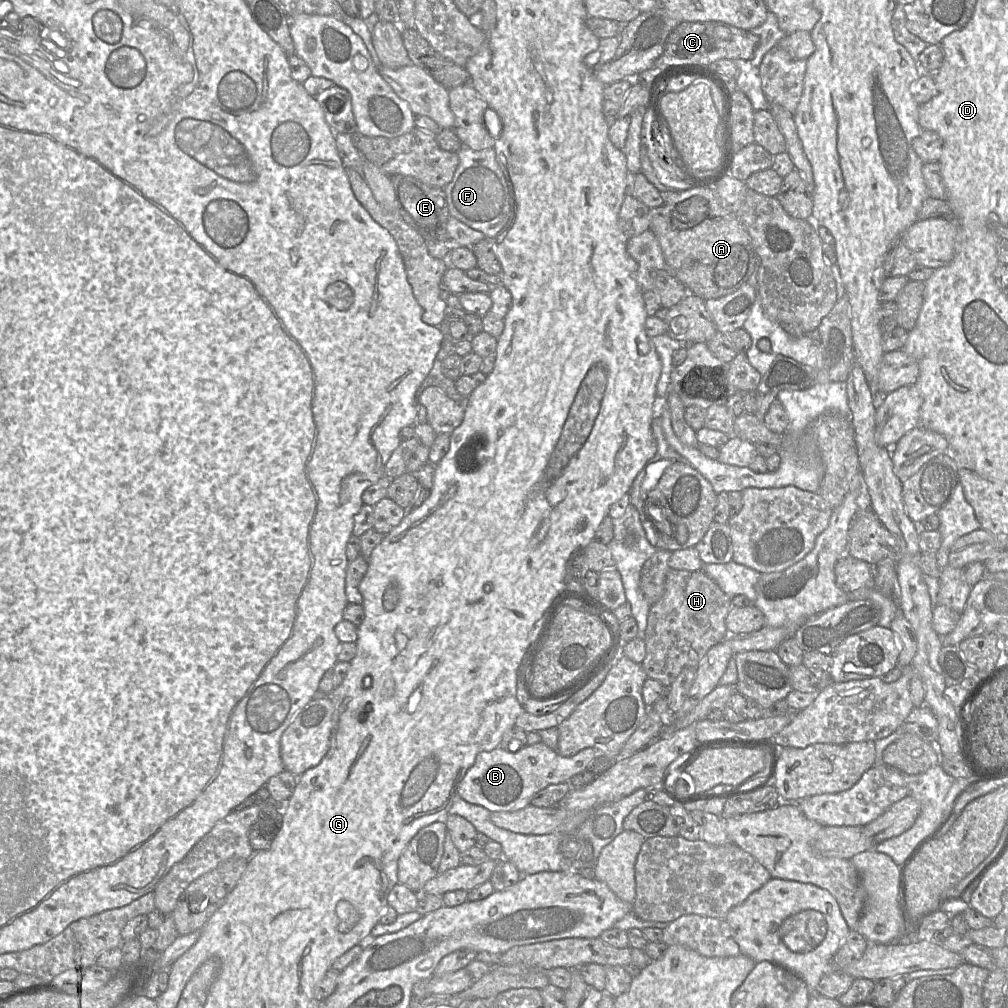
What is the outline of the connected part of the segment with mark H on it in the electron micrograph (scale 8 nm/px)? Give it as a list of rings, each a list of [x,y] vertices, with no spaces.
[[[670,569],[666,576],[665,591],[659,601],[650,606],[647,628],[642,635],[646,656],[641,664],[648,678],[669,687],[686,667],[697,667],[711,647],[727,637],[726,617],[732,607],[731,599],[704,571]]]

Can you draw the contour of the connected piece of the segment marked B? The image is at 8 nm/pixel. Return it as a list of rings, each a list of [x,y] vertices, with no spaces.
[[[543,742],[524,745],[517,752],[497,747],[480,752],[457,786],[457,795],[466,802],[491,812],[514,812],[530,805],[536,793],[551,784],[565,783],[572,776],[586,770],[597,756],[593,748],[585,748],[570,757],[563,757]]]

